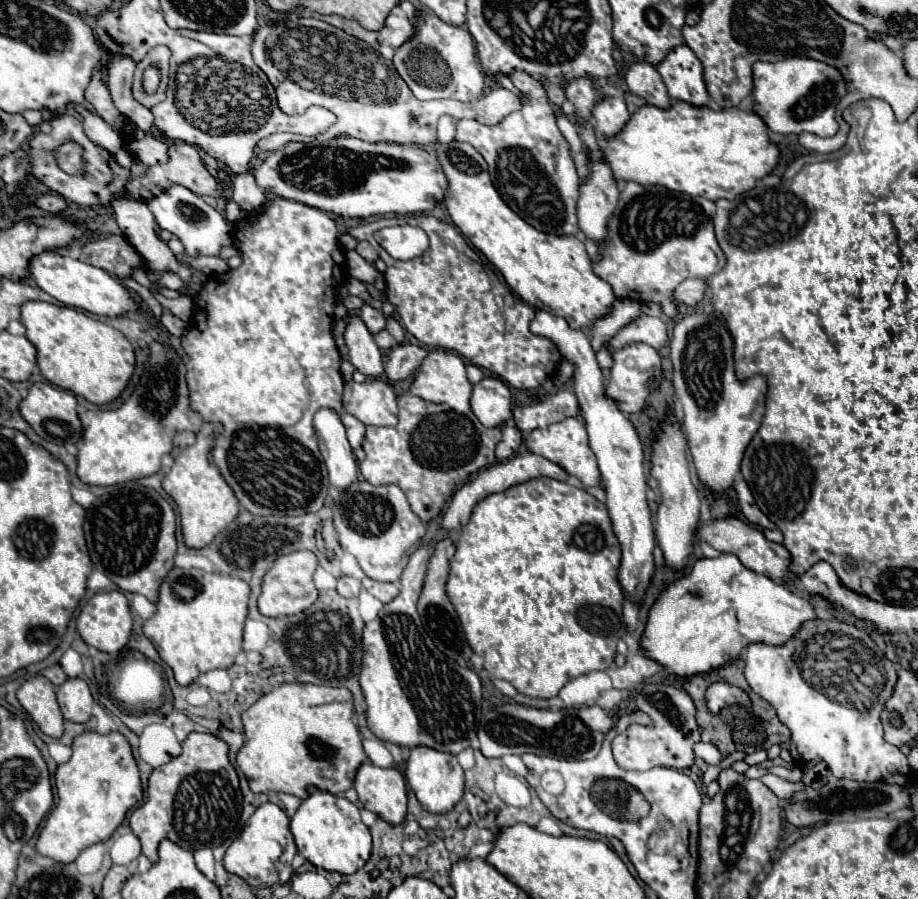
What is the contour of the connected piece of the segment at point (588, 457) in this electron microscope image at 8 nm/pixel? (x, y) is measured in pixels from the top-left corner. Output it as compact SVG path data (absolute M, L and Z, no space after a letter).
M570 417L566 421L550 425L550 429L536 429L536 439L534 439L534 435L528 435L524 439L524 445L528 451L562 465L570 475L578 477L584 485L598 485L600 483L600 471L598 471L598 465L594 463L594 453L588 447L586 427L578 419Z

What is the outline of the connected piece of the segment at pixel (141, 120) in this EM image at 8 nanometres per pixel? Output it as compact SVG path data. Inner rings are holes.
M110 53L108 55L108 87L114 99L116 109L132 119L136 127L140 127L144 133L148 133L154 127L154 115L150 109L142 107L132 99L132 75L134 75L136 63L130 55L124 53Z

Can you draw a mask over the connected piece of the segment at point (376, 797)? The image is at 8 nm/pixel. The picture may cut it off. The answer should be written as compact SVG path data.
M366 761L358 767L354 789L366 809L378 813L384 821L400 825L406 817L406 781L394 767L376 767Z

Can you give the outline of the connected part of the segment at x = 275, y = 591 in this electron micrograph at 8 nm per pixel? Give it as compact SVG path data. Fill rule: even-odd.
M294 551L278 557L272 569L262 579L262 593L258 597L260 613L266 617L278 617L278 615L294 615L308 609L318 599L316 587L312 583L312 573L316 571L316 567L318 561L312 551Z

